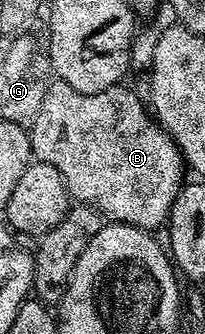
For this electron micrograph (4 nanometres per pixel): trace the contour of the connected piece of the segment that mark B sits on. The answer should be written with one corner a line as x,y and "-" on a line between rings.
51,82
28,134
33,158
56,168
60,177
64,177
66,191
75,204
92,207
107,220
133,227
155,229
169,220
172,205
184,186
184,160
170,134
148,110
143,96
141,99
126,85
109,87
89,95
72,89
72,85
67,83

